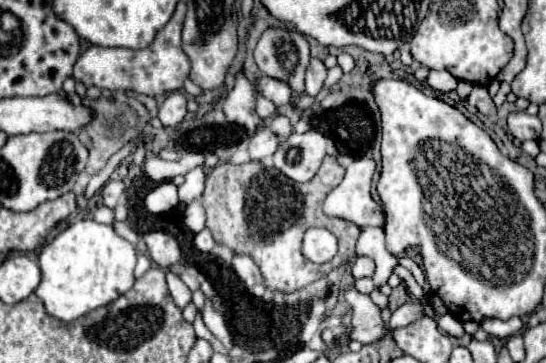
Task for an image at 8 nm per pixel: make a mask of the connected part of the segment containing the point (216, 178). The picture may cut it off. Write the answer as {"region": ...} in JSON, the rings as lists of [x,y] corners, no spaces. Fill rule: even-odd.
{"region":[[[331,155],[323,159],[321,169],[309,183],[293,183],[291,179],[285,179],[285,175],[281,175],[281,171],[275,167],[267,169],[259,161],[249,161],[243,165],[221,163],[207,175],[205,181],[203,207],[207,213],[207,229],[213,233],[217,243],[231,247],[235,253],[251,255],[261,267],[267,287],[283,293],[293,293],[355,257],[359,227],[349,223],[341,229],[341,219],[327,217],[321,211],[323,199],[341,183],[343,177],[345,167],[341,167],[341,163],[337,163],[337,159]],[[247,189],[249,209],[243,209]],[[309,227],[325,227],[339,239],[339,253],[329,263],[311,263],[301,253],[303,235]]]}

